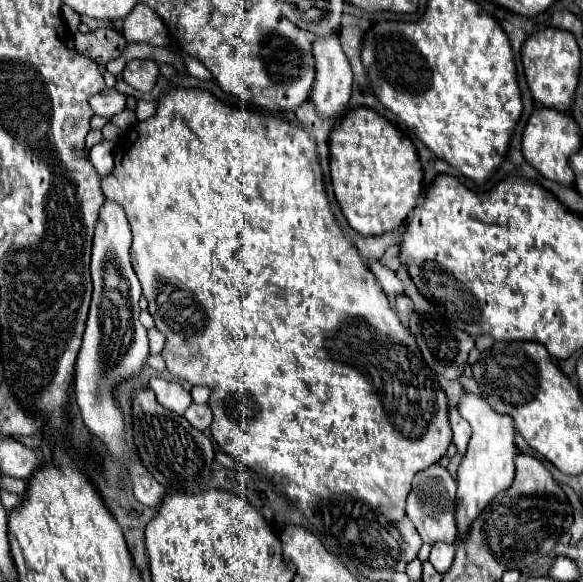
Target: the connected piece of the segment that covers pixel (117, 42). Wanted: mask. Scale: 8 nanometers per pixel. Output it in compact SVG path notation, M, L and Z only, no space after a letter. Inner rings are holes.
M96 29L88 33L76 33L74 47L78 53L90 57L98 65L106 65L122 55L126 49L126 39L116 29Z

